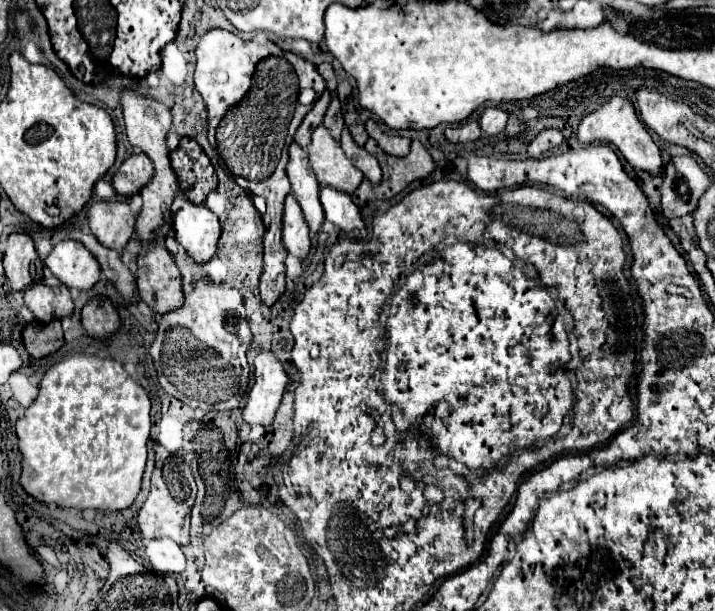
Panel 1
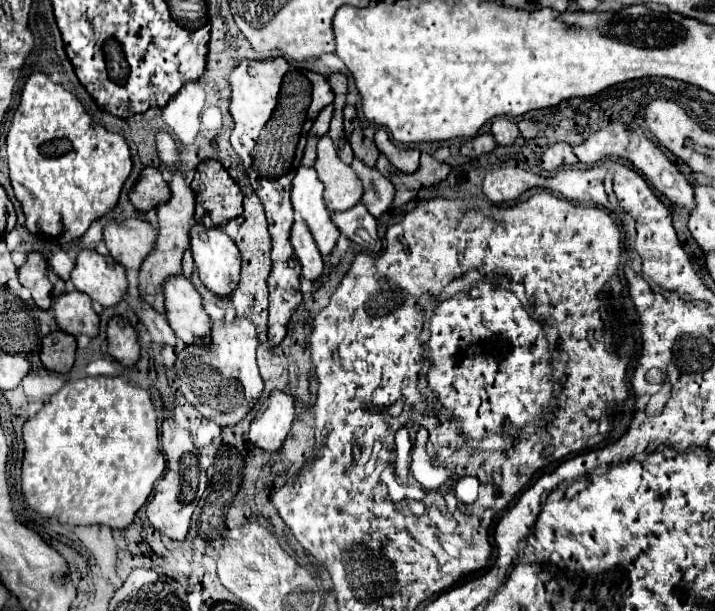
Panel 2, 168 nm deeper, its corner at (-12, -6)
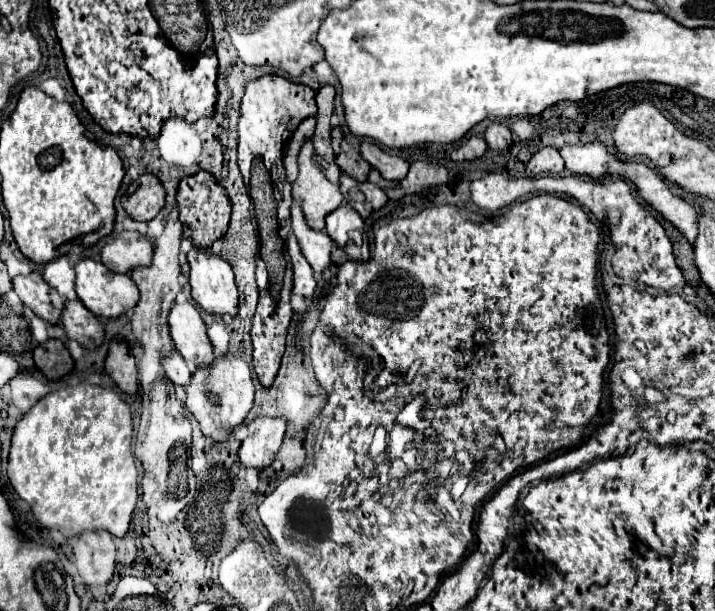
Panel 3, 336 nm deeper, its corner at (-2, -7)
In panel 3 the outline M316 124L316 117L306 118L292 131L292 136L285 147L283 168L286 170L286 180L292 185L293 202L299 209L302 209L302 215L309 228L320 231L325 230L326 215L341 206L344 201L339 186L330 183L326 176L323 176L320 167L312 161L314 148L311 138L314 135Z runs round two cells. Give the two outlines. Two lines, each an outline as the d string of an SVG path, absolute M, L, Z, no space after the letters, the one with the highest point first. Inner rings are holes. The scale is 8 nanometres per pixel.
M316 117L304 119L304 121L292 131L292 136L289 141L287 141L283 157L283 168L286 170L286 180L290 183L295 182L296 177L298 176L299 168L297 158L300 149L302 149L302 145L304 145L306 141L311 140L312 135L314 135L315 132L316 124Z
M311 140L306 141L306 143L302 145L302 149L300 149L297 158L299 168L298 176L295 182L291 183L292 198L299 209L302 209L302 215L305 217L306 224L308 224L309 228L314 231L320 231L325 230L324 221L326 215L334 211L338 206L341 206L341 203L344 201L339 186L330 183L329 180L326 179L326 176L323 176L320 167L312 161L313 150Z

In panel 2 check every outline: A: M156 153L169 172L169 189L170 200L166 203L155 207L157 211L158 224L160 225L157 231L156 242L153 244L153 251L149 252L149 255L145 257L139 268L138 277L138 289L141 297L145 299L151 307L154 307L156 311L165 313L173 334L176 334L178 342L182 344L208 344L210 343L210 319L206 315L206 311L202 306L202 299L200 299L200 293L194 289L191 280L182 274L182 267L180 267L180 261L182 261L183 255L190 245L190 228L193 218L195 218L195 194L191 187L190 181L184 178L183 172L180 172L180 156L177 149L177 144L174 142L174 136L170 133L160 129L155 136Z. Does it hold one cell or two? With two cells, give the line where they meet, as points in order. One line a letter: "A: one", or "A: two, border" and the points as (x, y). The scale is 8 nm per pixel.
A: two, border (181, 274), (171, 274), (163, 282), (162, 292), (165, 312)

